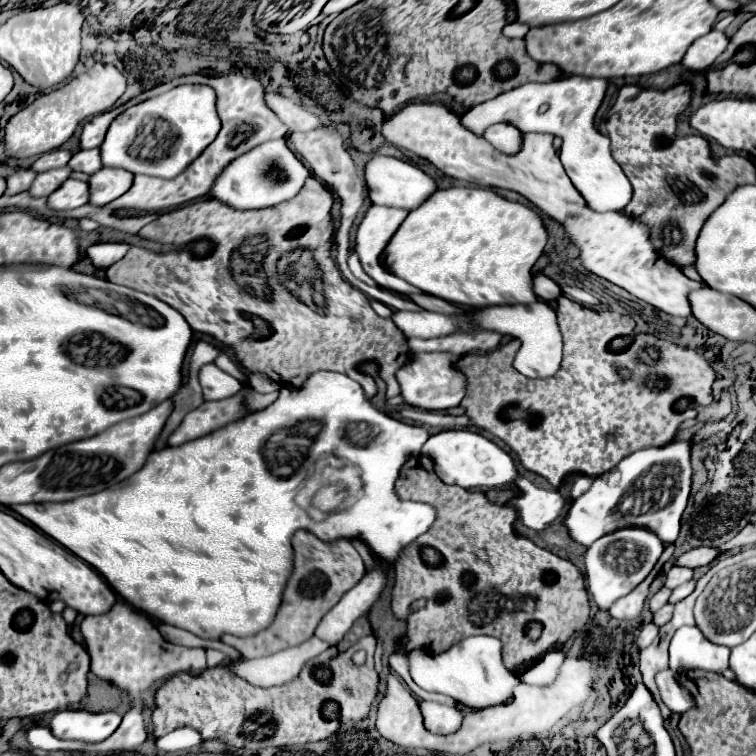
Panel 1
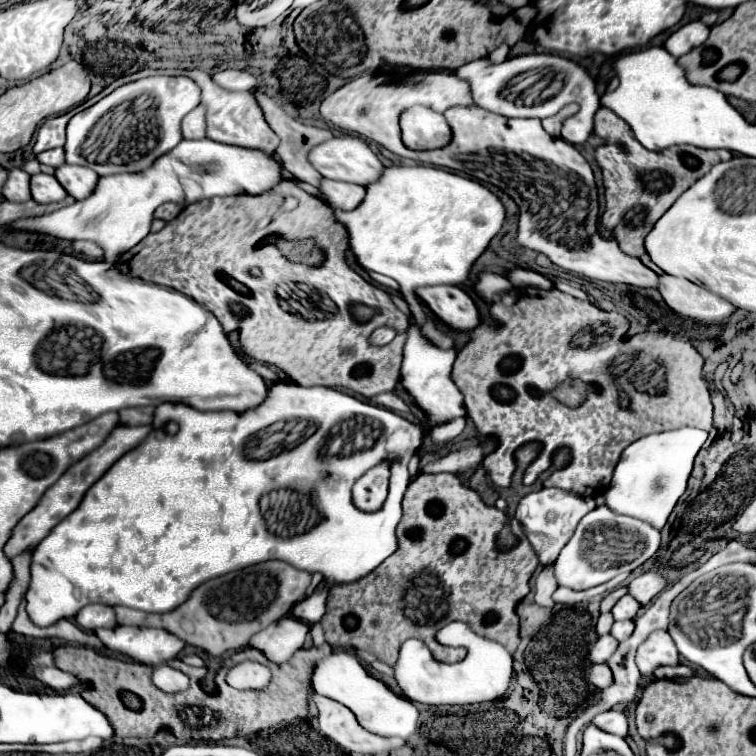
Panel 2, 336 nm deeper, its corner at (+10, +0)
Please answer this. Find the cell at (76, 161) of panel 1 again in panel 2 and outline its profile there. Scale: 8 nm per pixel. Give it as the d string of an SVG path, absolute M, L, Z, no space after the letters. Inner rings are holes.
M62 147L42 151L42 153L38 153L36 157L38 157L40 163L50 165L50 167L60 167L60 165L64 165L64 149L62 149Z

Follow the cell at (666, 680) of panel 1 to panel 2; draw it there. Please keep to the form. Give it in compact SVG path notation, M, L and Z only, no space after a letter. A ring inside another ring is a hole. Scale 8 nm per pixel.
M610 709L610 711L606 711L606 713L596 715L590 723L592 723L594 727L606 731L606 733L614 733L614 735L620 735L620 737L626 737L626 733L628 733L626 715L624 715L622 711L616 711L616 709Z

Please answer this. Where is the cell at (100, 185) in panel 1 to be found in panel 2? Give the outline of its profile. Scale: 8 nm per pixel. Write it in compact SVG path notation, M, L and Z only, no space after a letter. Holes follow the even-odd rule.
M68 163L56 169L56 179L74 199L86 199L98 183L98 175L94 175L92 169L82 165L68 165Z

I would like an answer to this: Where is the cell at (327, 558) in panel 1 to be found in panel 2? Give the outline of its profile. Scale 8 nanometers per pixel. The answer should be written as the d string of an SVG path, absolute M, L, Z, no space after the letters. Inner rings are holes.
M266 561L198 585L190 593L190 599L174 611L146 613L128 607L114 607L114 613L122 625L160 627L178 635L188 645L194 645L214 657L222 657L228 651L242 651L244 643L254 633L288 615L290 607L306 597L310 577L310 573L298 571L288 563Z

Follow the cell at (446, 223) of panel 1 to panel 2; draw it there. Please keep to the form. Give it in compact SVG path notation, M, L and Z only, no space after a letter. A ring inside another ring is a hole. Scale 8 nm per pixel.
M394 165L384 167L382 175L366 187L366 199L354 211L336 211L336 219L348 231L350 251L360 267L382 273L400 283L414 322L421 331L427 318L414 290L426 285L460 285L469 278L470 267L488 247L490 239L500 233L504 223L504 205L479 181L456 172L428 165Z

